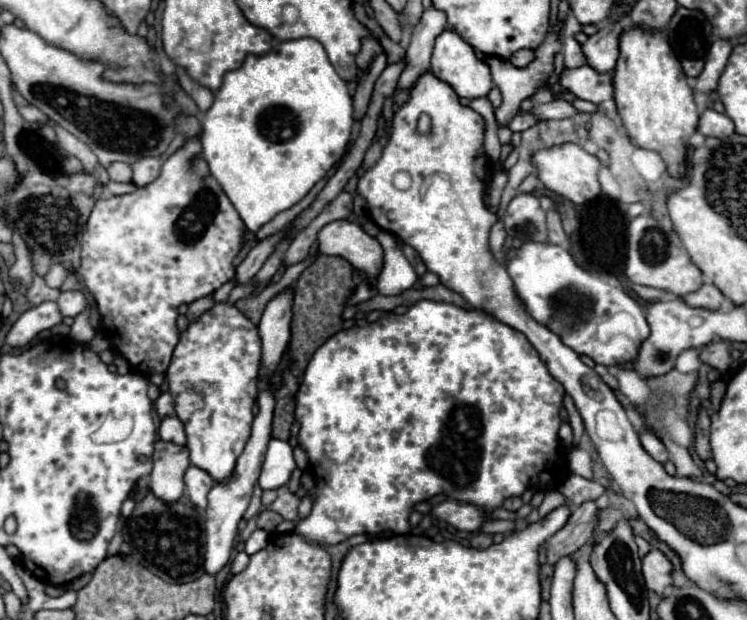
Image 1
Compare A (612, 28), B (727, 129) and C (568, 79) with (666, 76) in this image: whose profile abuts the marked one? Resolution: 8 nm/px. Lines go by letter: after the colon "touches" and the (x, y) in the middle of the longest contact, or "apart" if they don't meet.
A: touches (619, 48)
B: touches (697, 123)
C: touches (613, 84)

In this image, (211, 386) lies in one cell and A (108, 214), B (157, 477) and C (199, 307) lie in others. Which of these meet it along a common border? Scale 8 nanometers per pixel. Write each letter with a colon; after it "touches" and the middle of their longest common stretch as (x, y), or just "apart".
A: touches (173, 352)
B: touches (188, 454)
C: touches (202, 313)

